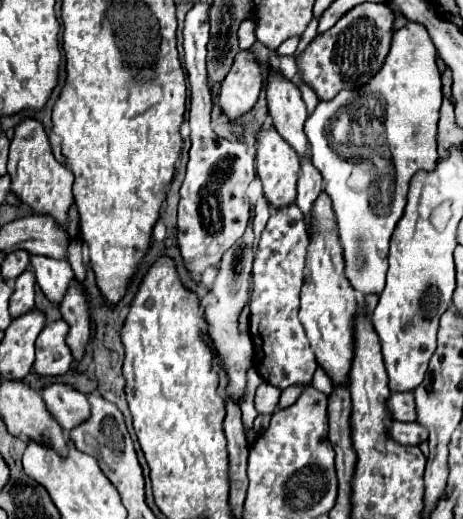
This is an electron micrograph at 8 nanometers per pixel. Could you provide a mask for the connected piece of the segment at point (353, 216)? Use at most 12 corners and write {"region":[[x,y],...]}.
{"region":[[424,25],[304,123],[344,273],[380,295],[408,181],[436,169]]}

